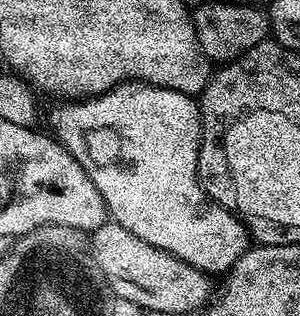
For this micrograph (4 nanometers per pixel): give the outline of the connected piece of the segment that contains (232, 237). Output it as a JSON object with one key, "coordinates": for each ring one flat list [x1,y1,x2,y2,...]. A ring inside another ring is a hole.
{"coordinates":[[125,82,117,84,109,89,108,92,101,92,97,96,89,96,77,99,75,102,64,103,66,104,57,110,56,117,52,120,53,126,56,127,56,132,54,131,55,139,59,141,61,147,67,149,69,155,79,162,82,170,92,180,98,194,104,200,107,215,115,223,126,226,126,230,130,230,130,234,138,234,138,238,142,238,142,242,150,242,150,246,158,246,178,258,182,258,182,262,194,266,200,272,209,274,220,272,219,274,224,274,227,273,229,268,234,266,234,262,238,262,240,255,250,246,248,232,244,229,245,221,239,215,229,212,227,208,223,208,221,204,212,203,205,196,204,189,200,187,200,182,196,178,196,155,200,143,200,109,193,97,169,88,133,86,131,83]]}

